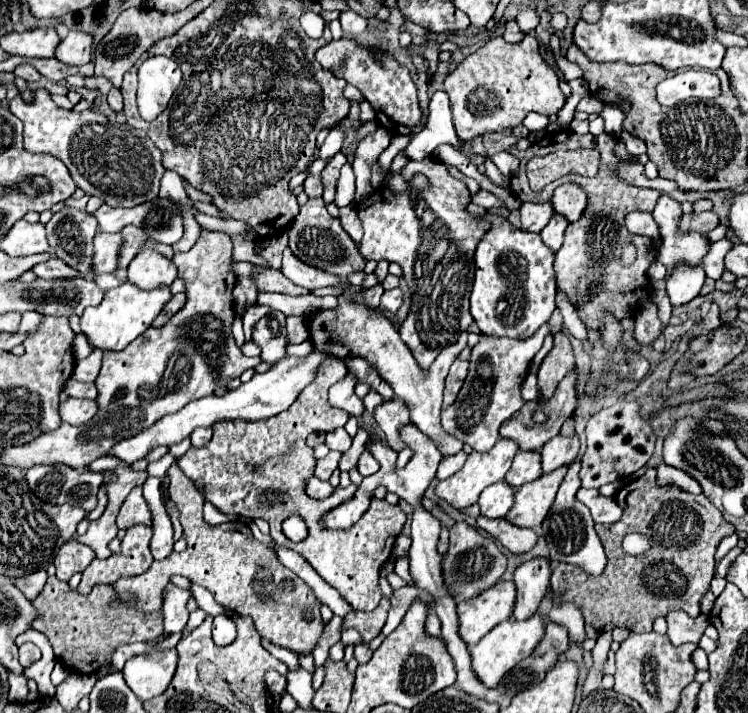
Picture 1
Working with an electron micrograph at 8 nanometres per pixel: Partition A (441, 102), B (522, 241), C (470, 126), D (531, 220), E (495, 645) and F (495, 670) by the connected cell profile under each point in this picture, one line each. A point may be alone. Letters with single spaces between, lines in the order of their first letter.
A
B
C
D
E F

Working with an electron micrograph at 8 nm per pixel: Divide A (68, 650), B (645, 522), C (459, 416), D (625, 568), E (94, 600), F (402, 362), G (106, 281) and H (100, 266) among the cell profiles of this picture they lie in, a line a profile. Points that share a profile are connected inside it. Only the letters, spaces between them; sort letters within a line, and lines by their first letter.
A E
B D
C
F
G
H

